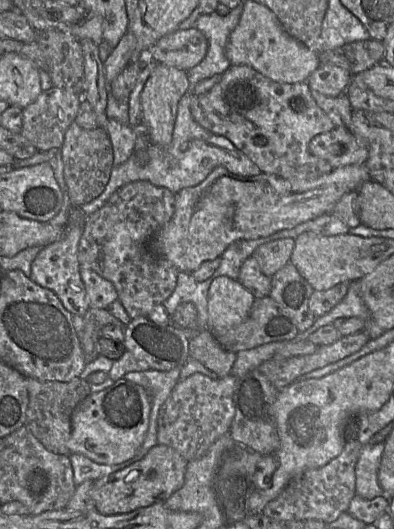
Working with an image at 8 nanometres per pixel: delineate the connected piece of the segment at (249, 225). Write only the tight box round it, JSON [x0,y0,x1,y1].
[147,164,372,273]

